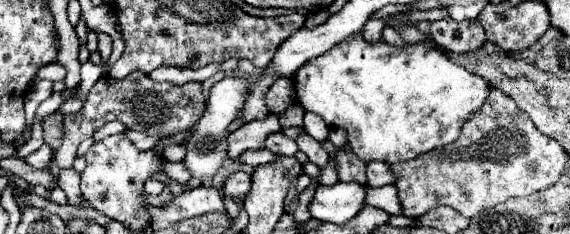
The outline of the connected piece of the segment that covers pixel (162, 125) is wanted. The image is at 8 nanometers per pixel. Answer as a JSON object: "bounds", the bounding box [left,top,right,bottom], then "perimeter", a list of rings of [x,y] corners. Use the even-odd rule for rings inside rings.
{"bounds":[52,72,204,170],"perimeter":[[[132,72],[124,80],[104,76],[92,86],[82,110],[64,116],[62,120],[64,136],[60,148],[52,156],[52,164],[56,164],[60,170],[72,168],[78,144],[84,138],[92,136],[96,128],[104,126],[110,120],[118,120],[126,124],[130,130],[146,132],[150,136],[154,134],[168,136],[188,130],[196,122],[196,116],[200,116],[200,112],[204,112],[204,96],[200,90],[200,82],[186,82],[182,86],[176,86],[170,82],[154,82],[144,72]]]}

